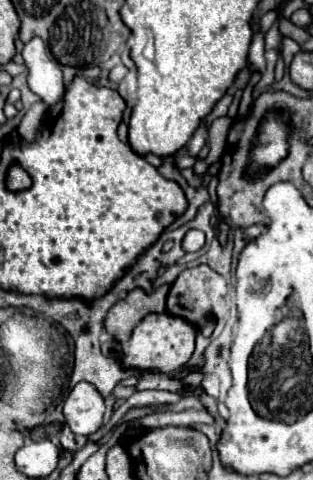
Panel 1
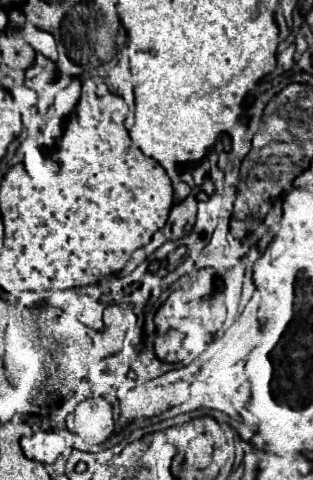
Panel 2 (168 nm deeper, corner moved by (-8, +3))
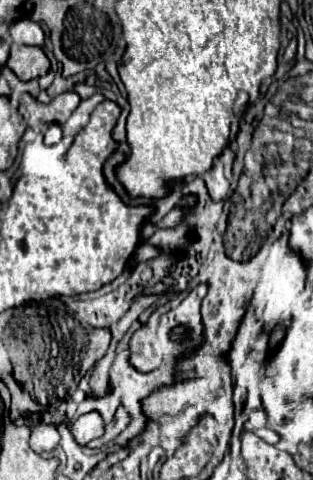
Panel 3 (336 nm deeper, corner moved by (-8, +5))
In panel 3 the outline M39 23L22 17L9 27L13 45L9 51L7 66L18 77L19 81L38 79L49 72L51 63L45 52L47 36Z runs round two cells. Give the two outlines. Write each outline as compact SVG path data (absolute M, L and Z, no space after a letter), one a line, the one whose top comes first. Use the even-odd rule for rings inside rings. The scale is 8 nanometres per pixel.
M22 17L10 25L9 34L15 45L34 45L44 49L47 36L40 26L29 17Z
M11 45L7 66L19 81L38 79L49 72L49 62L43 48L34 45Z

